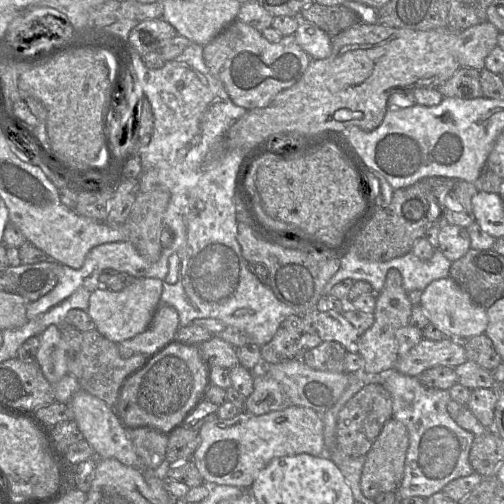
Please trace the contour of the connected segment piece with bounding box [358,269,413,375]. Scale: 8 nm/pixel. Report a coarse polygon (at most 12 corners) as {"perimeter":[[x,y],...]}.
{"perimeter":[[396,269],[375,295],[374,323],[360,335],[368,375],[395,369],[395,334],[413,307]]}

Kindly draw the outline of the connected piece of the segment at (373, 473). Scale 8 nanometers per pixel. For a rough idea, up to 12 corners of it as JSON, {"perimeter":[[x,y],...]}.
{"perimeter":[[390,418],[365,455],[360,489],[368,499],[395,492],[409,445]]}

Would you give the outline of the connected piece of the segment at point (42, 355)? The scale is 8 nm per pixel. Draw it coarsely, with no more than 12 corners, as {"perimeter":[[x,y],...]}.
{"perimeter":[[58,326],[40,335],[36,361],[50,384],[68,374]]}

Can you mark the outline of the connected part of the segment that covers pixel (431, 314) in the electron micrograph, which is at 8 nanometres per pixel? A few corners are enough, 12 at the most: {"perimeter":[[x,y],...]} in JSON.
{"perimeter":[[450,276],[432,281],[420,306],[455,339],[485,334],[487,309]]}

